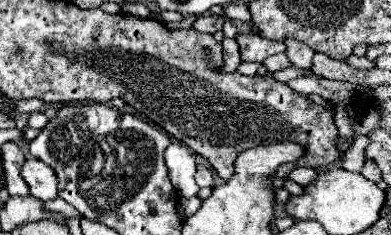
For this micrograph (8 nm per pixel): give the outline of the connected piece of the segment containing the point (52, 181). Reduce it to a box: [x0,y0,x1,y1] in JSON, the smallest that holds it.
[20,159,58,201]

